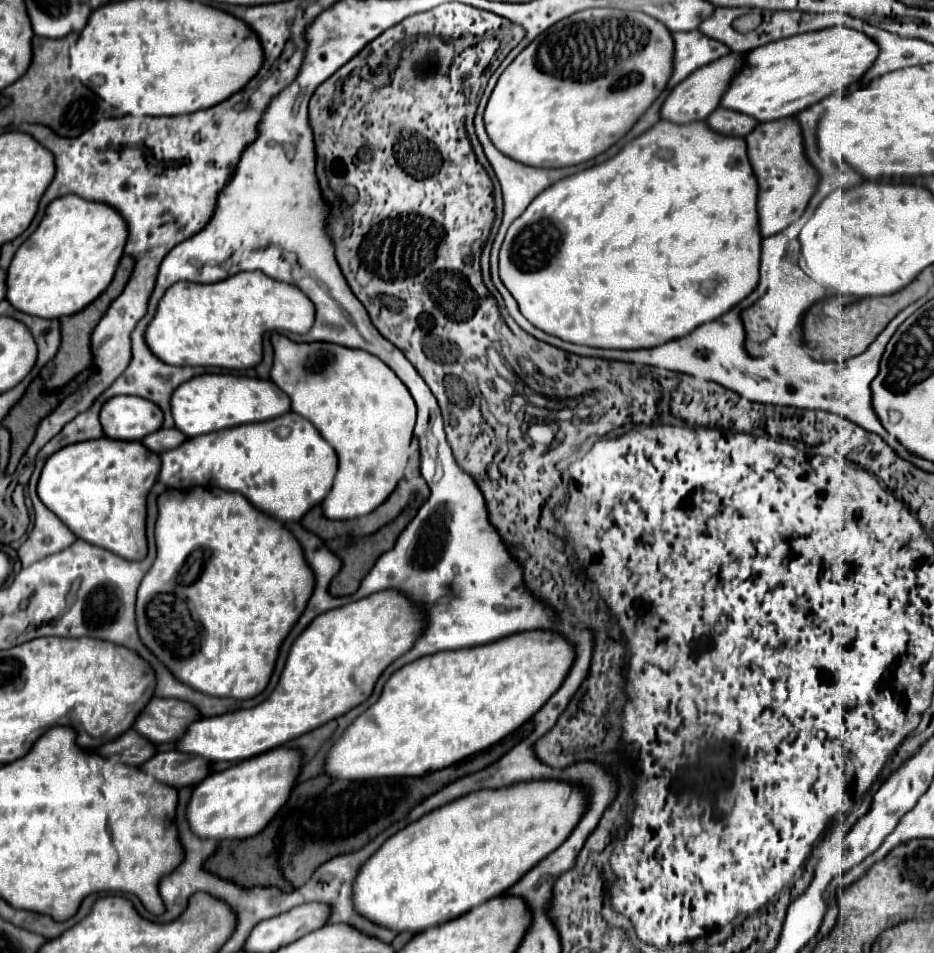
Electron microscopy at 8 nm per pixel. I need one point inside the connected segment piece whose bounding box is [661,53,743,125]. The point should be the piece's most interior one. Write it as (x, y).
(697, 96)

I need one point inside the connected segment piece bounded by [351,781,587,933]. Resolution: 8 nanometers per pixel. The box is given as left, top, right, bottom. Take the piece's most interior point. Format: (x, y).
(472, 849)

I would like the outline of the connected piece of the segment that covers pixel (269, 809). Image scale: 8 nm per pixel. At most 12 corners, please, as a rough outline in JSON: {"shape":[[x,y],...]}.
{"shape":[[275,749],[193,787],[201,839],[257,835],[287,801],[299,751]]}

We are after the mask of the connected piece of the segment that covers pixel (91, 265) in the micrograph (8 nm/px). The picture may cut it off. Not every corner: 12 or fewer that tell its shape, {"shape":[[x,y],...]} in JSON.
{"shape":[[49,203],[7,269],[7,301],[61,319],[111,283],[115,209]]}

